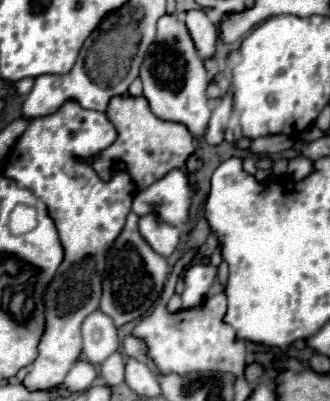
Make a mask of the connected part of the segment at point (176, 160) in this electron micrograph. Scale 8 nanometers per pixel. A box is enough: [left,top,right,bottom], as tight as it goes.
[93,94,195,190]

